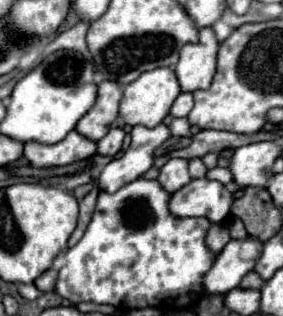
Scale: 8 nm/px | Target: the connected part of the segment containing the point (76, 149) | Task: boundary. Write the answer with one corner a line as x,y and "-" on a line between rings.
71,131
63,141
55,145
45,145
37,141
25,143
25,157
35,167
59,167
69,165
81,159
89,159
97,155
97,143
89,141
87,137

